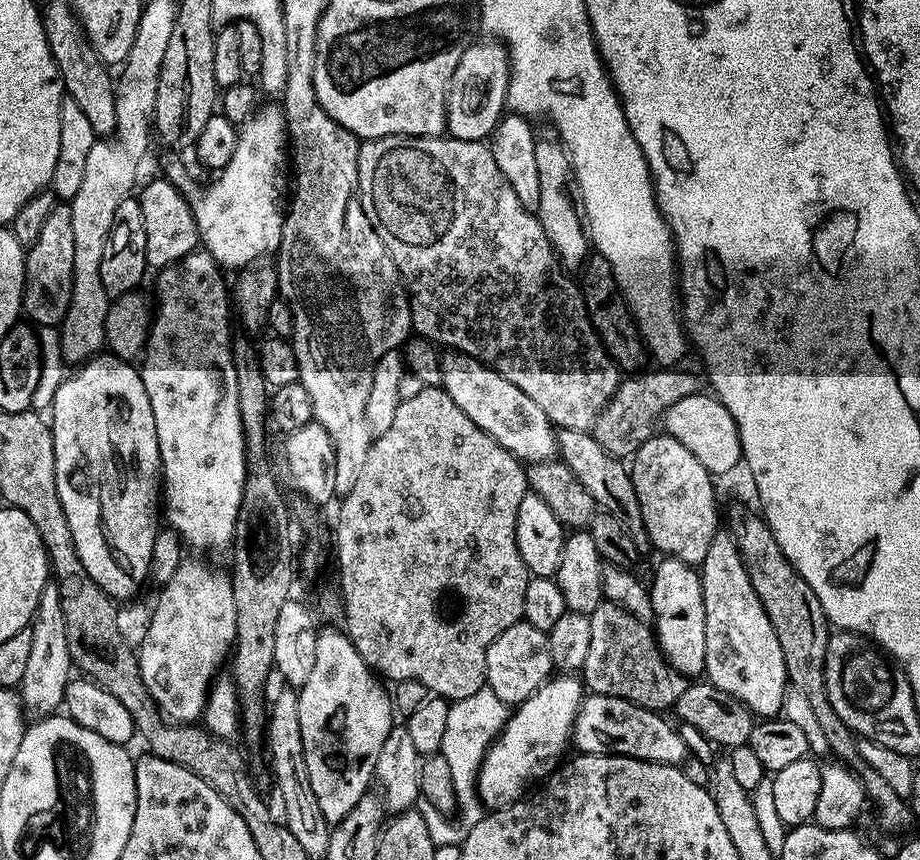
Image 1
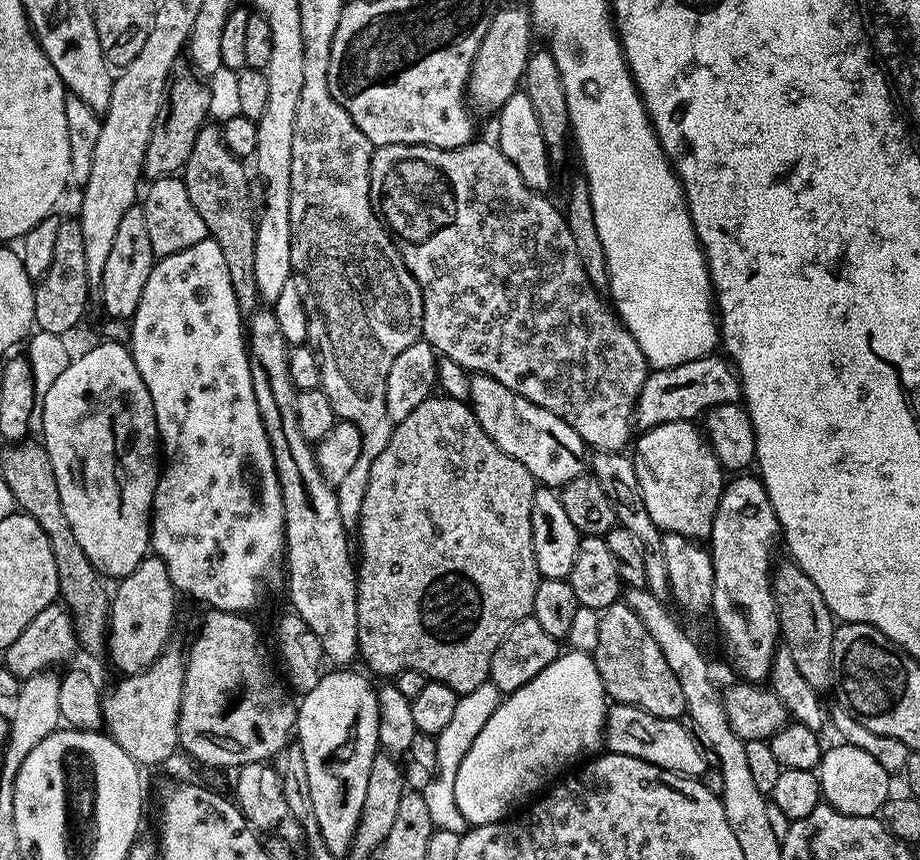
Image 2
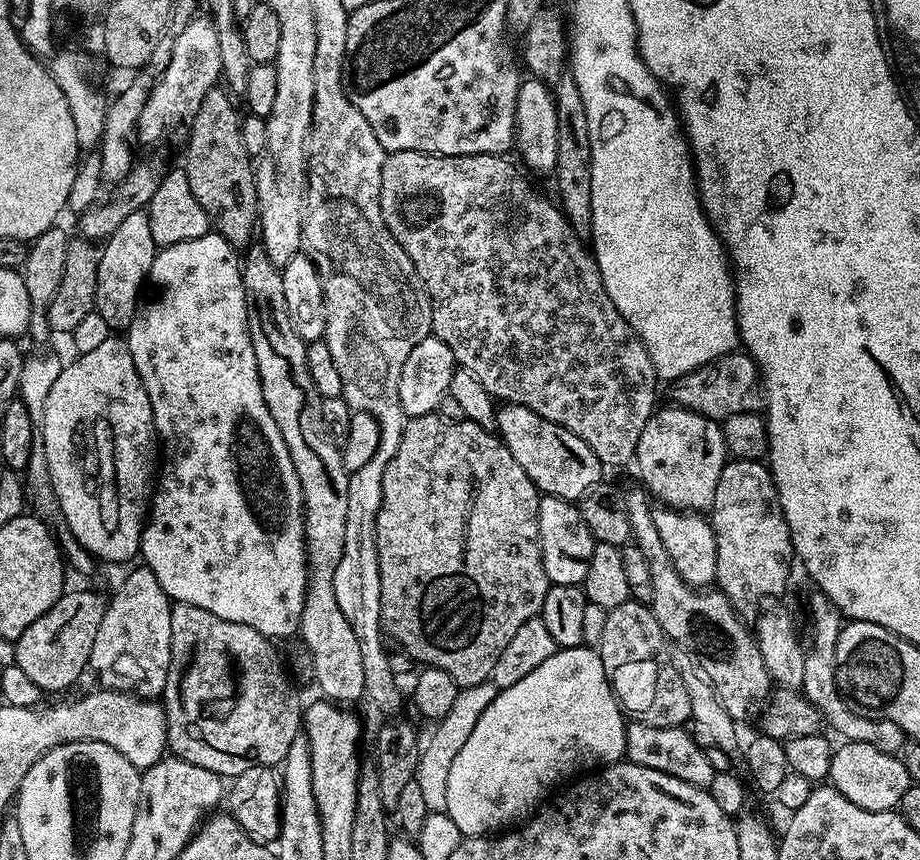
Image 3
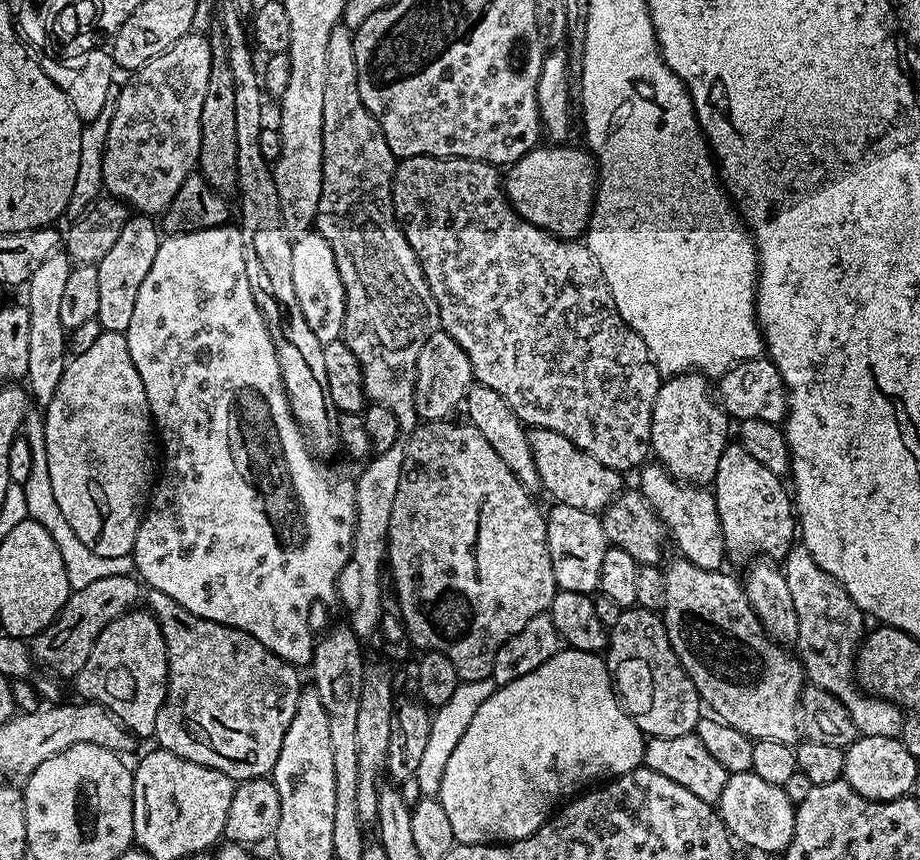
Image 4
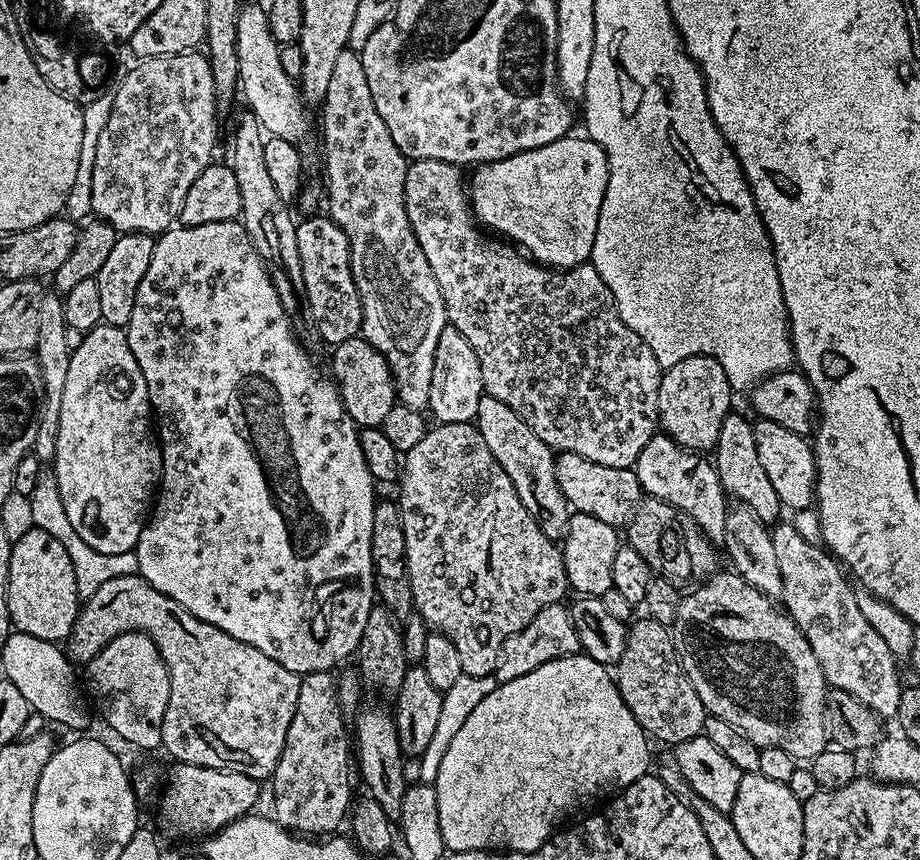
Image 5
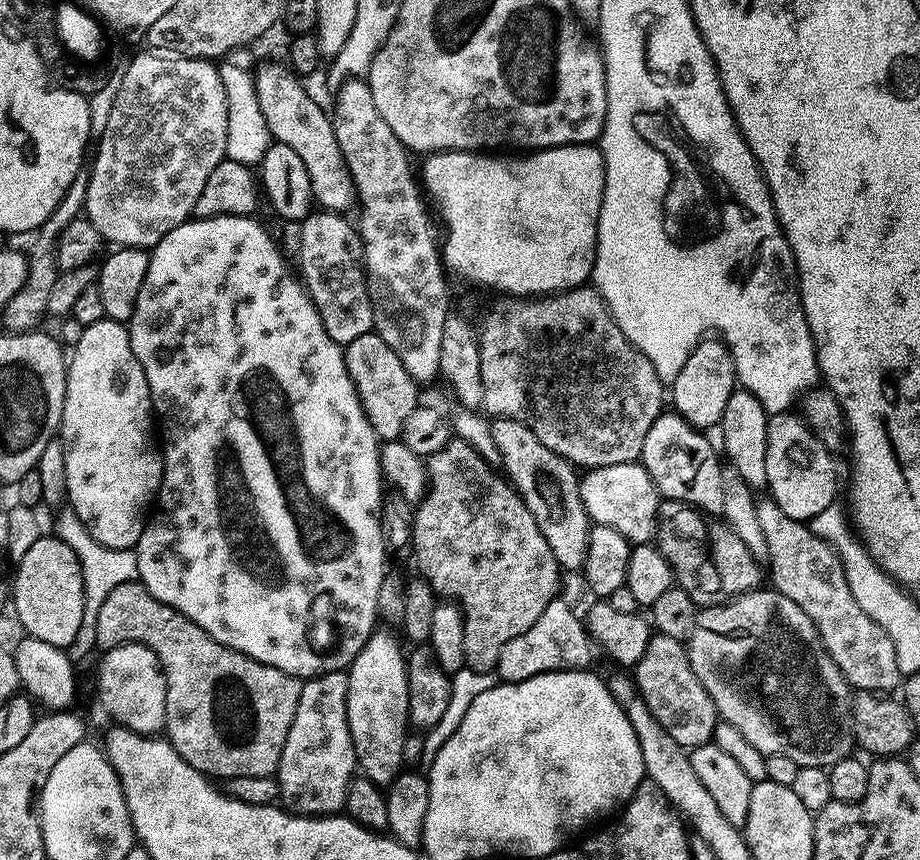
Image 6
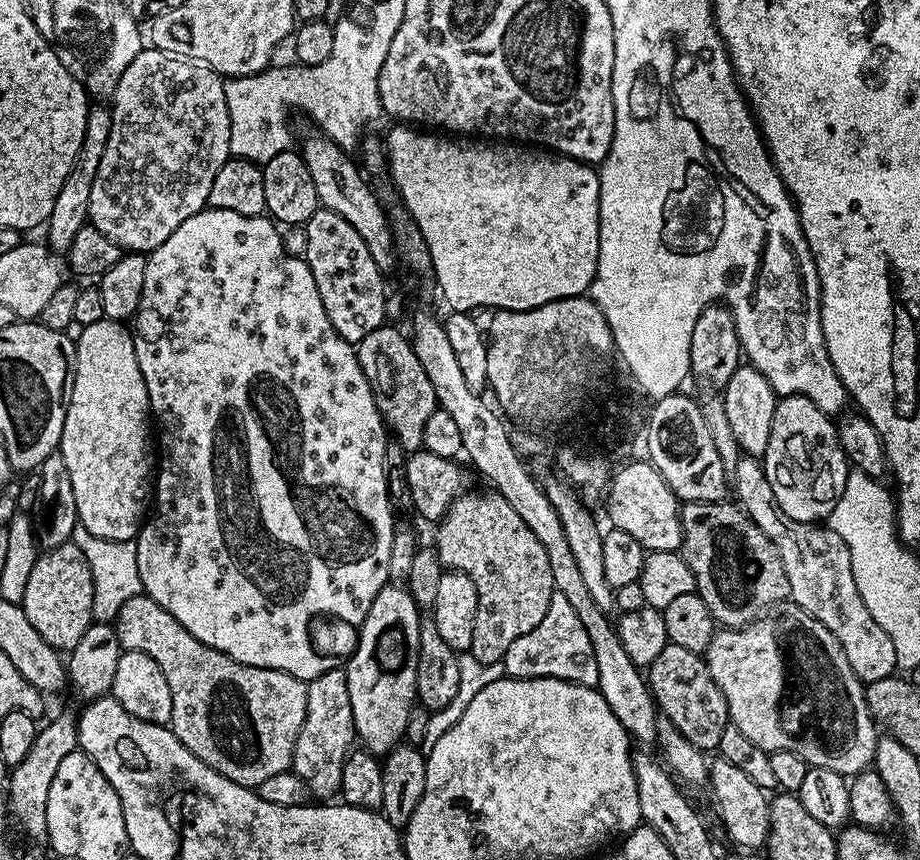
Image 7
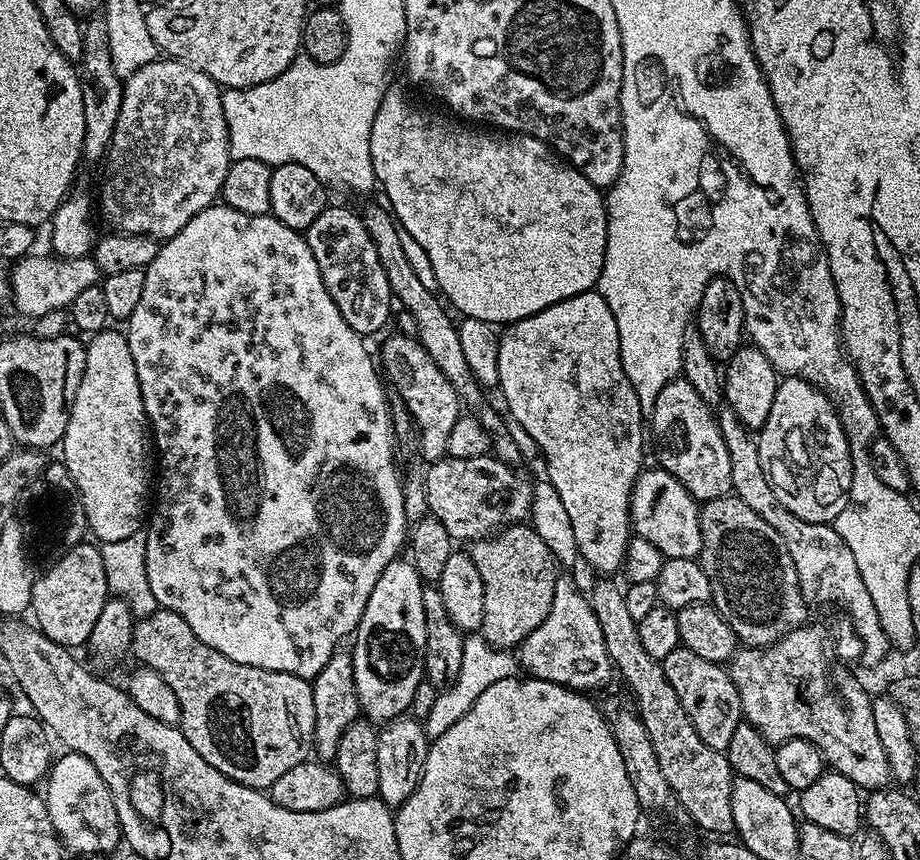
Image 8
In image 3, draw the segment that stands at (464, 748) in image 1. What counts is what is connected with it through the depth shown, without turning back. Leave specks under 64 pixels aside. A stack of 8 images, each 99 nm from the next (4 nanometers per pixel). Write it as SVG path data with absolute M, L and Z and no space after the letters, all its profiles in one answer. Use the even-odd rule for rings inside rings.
M491 679L482 681L478 686L461 688L458 698L454 698L454 707L451 708L450 714L446 714L446 718L439 720L433 727L436 729L423 745L420 761L416 767L416 781L423 791L423 799L429 812L446 812L446 782L450 779L450 766L454 758L458 758L462 745L470 739L474 726L478 726L478 718L482 718L486 706L494 702L497 691Z

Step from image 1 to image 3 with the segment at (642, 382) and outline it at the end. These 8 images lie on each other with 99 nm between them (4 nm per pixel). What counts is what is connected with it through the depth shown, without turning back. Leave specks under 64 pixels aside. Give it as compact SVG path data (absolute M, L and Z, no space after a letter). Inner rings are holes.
M737 350L719 356L706 366L671 381L673 405L689 408L711 420L722 422L734 414L760 412L765 407L766 385L760 379L760 367L754 363L747 351Z

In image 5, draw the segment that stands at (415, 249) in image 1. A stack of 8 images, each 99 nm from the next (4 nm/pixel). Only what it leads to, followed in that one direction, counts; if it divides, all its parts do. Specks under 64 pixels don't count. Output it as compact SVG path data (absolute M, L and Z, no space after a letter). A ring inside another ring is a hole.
M441 160L411 161L406 174L404 205L406 218L410 218L410 226L414 230L414 238L418 238L418 246L422 246L426 262L430 262L434 282L438 282L438 290L444 299L447 323L457 328L466 338L466 342L470 342L474 354L478 354L478 366L482 366L482 386L485 393L498 398L498 402L506 402L506 406L510 406L510 410L514 410L514 414L518 414L518 418L522 418L522 422L526 422L526 426L530 426L530 430L534 430L534 434L538 434L538 438L542 438L542 442L546 442L546 446L557 453L578 454L602 466L632 468L638 454L642 454L646 442L650 442L650 438L658 432L658 386L662 369L658 358L654 358L654 350L650 350L650 346L646 346L646 342L638 338L638 334L634 334L634 330L630 330L626 322L622 322L614 298L606 282L602 282L602 274L598 274L598 270L591 262L567 270L546 268L525 255L521 249L485 231L474 215L470 196L466 191L466 180L465 177L464 180L460 177L460 172L461 169L457 165L447 164Z

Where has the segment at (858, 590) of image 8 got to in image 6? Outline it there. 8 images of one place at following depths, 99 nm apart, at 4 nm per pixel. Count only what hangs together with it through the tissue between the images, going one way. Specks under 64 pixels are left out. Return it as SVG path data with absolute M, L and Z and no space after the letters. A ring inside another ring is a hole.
M760 498L755 503L758 523L766 537L766 564L772 567L771 587L806 610L806 618L814 622L824 649L830 658L834 658L838 670L842 670L853 689L891 693L891 688L895 689L902 680L898 662L894 659L894 642L890 642L886 630L882 630L882 626L878 626L878 622L854 602L838 554L829 544L822 542L805 521L782 514L772 499Z

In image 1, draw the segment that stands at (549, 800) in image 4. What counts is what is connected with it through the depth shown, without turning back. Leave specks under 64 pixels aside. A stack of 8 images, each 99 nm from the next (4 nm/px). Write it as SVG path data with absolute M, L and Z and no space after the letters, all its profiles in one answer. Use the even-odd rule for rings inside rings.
M560 674L549 679L509 715L508 724L484 755L476 778L476 790L485 809L504 808L525 799L531 784L539 785L560 767L566 756L564 751L570 748L572 727L585 695L586 689L575 675Z

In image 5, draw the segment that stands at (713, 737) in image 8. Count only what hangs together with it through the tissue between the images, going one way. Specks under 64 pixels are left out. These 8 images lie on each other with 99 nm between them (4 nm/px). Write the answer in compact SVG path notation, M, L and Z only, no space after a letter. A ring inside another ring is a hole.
M638 620L628 628L626 650L614 665L614 679L630 714L636 716L645 734L653 741L675 746L703 733L706 713L702 698L698 698L698 690L694 690L676 657L671 631L653 620Z

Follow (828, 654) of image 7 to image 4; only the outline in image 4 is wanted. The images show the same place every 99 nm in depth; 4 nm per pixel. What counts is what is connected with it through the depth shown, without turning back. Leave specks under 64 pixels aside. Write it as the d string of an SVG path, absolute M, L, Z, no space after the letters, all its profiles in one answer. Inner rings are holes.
M683 558L669 559L663 565L664 577L666 578L666 602L662 609L662 619L666 626L666 634L670 638L670 646L674 646L674 654L680 659L681 666L686 670L686 674L694 682L694 686L698 690L701 701L710 707L711 715L717 720L724 720L730 726L734 726L734 730L742 730L742 734L746 734L752 740L773 740L774 742L782 742L783 744L795 745L798 737L798 713L800 710L800 693L806 687L806 677L804 670L800 666L799 659L788 657L789 649L771 640L764 632L764 628L758 622L758 618L754 614L754 610L750 606L750 602L744 593L743 583L739 579L736 580L732 576L727 576L727 571L721 570L702 570L698 566L694 566L694 562Z

